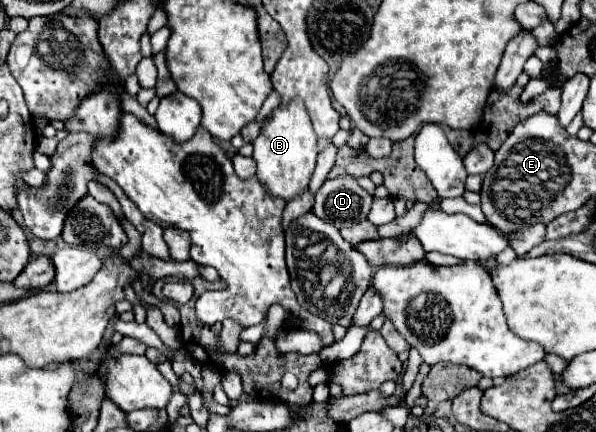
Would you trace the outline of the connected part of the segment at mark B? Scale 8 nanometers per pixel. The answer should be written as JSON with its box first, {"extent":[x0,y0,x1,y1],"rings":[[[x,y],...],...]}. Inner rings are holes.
{"extent":[252,99,318,201],"rings":[[[294,99],[290,101],[288,107],[274,109],[270,121],[260,131],[260,135],[252,145],[254,145],[254,161],[258,163],[256,177],[270,197],[280,197],[290,201],[300,197],[308,189],[308,183],[316,169],[318,147],[310,117],[306,109],[300,105],[300,101]]]}

